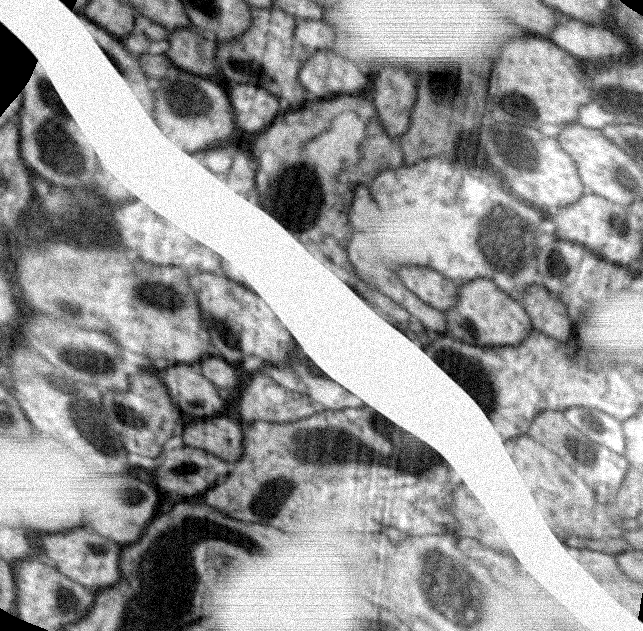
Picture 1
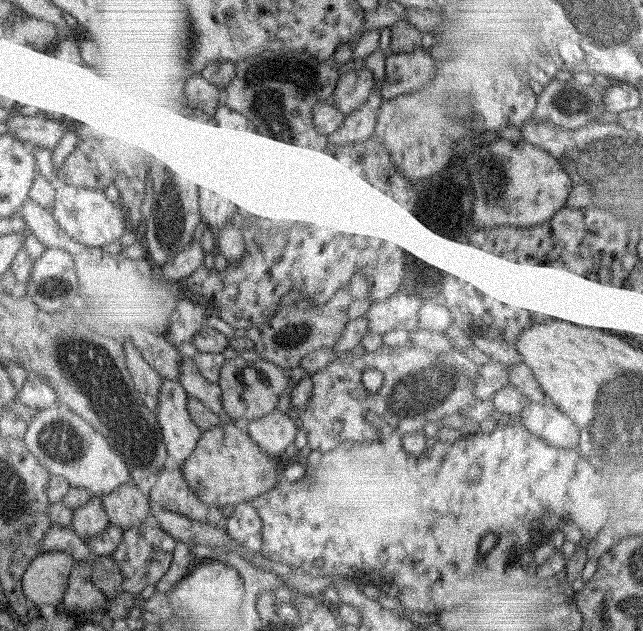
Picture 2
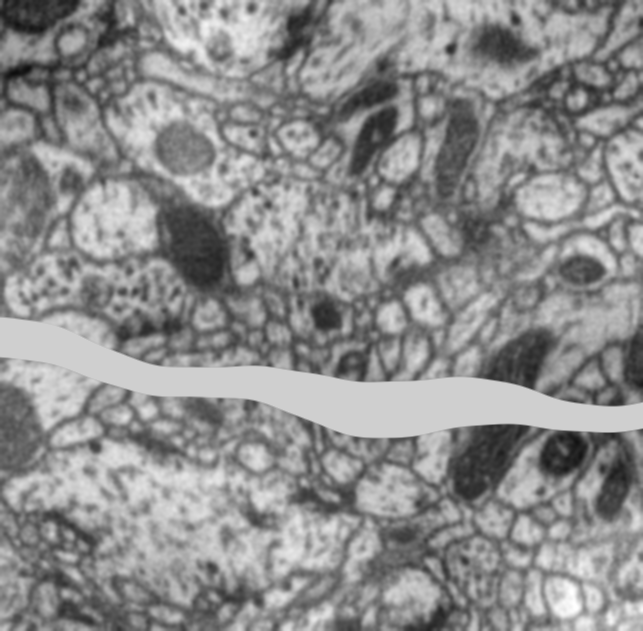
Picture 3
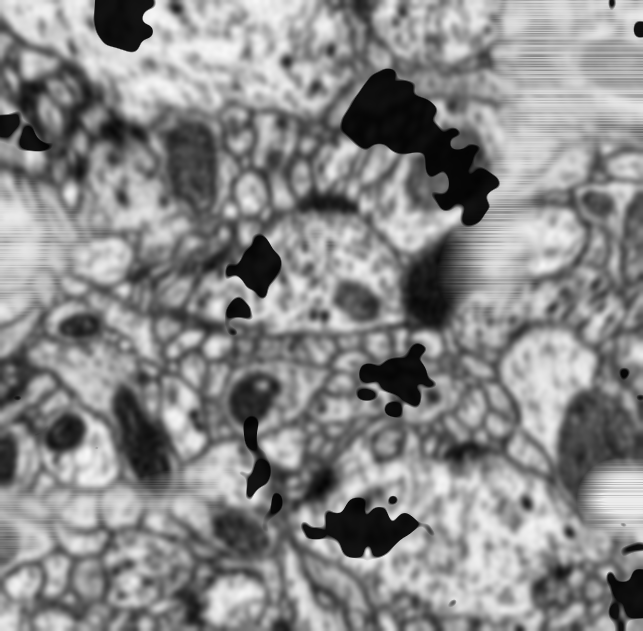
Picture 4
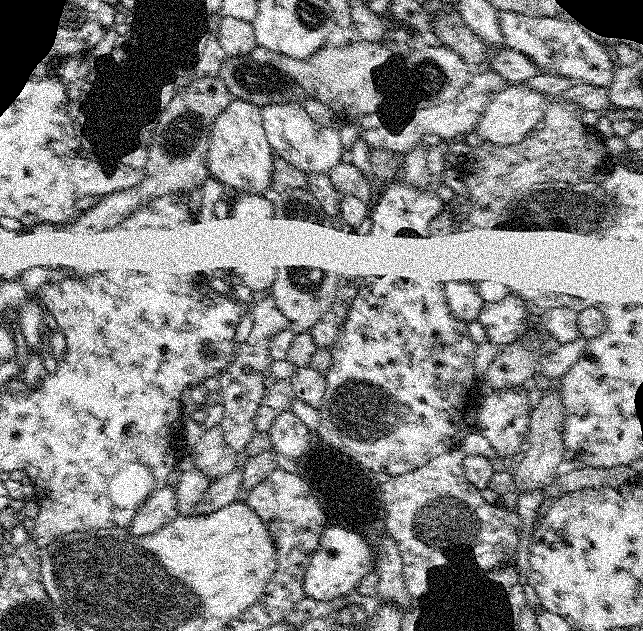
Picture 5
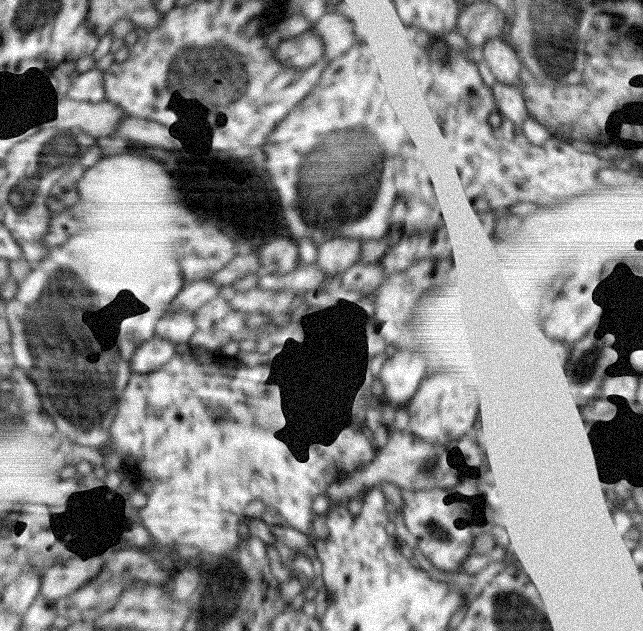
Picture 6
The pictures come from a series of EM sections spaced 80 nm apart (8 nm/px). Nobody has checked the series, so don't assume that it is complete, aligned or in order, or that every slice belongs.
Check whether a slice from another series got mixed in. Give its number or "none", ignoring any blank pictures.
1

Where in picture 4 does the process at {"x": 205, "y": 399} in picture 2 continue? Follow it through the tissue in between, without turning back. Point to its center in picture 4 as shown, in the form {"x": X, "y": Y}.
{"x": 193, "y": 367}

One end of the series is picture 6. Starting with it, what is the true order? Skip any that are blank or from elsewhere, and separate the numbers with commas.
6, 5, 4, 3, 2

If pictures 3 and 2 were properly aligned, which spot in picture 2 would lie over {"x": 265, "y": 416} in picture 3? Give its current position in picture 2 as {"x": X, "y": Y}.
{"x": 354, "y": 393}

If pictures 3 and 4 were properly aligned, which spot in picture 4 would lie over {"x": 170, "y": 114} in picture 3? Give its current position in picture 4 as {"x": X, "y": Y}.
{"x": 471, "y": 135}

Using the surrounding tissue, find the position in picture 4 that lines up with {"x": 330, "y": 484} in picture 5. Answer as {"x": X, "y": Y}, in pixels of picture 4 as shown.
{"x": 442, "y": 299}

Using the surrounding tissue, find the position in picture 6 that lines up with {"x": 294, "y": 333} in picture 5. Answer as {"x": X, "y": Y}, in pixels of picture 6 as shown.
{"x": 365, "y": 292}

